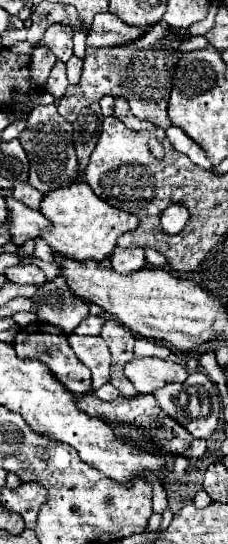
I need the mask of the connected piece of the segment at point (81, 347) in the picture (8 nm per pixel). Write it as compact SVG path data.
M71 333L69 345L75 351L75 355L79 357L79 361L89 367L91 379L93 379L93 389L97 389L109 381L111 355L109 355L105 341L99 335L97 337L93 337L93 335L85 337L85 335Z

